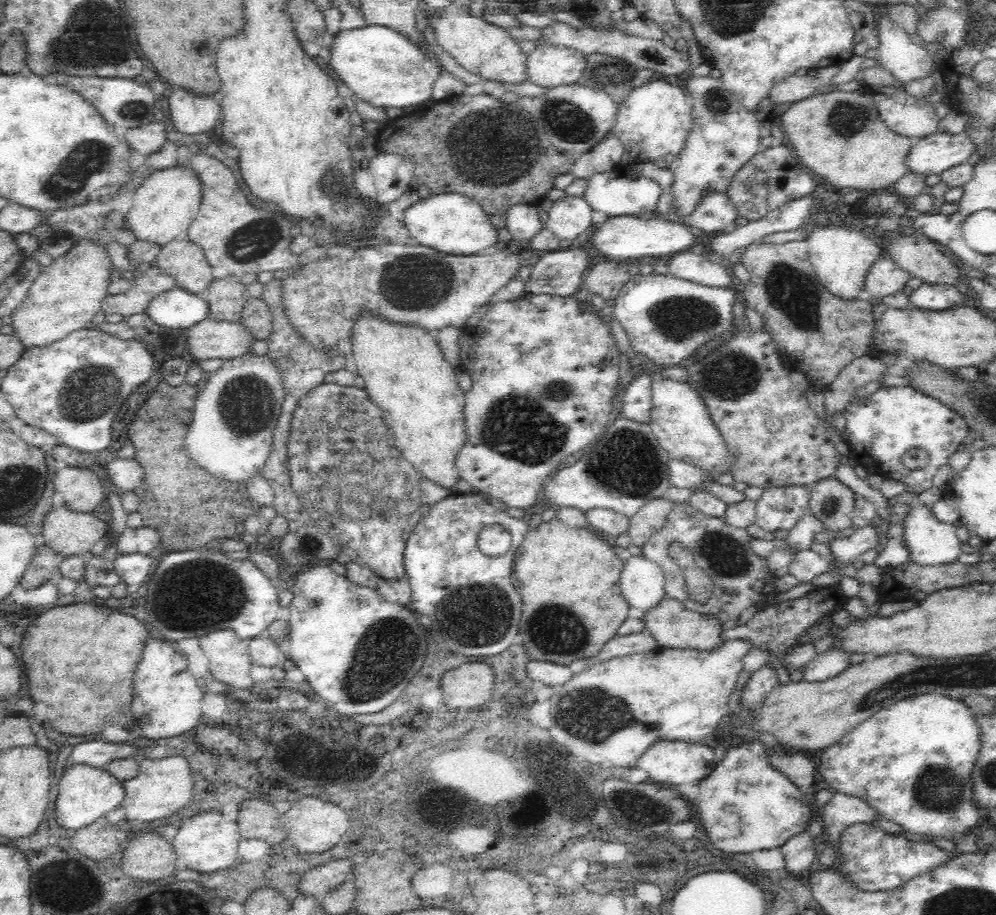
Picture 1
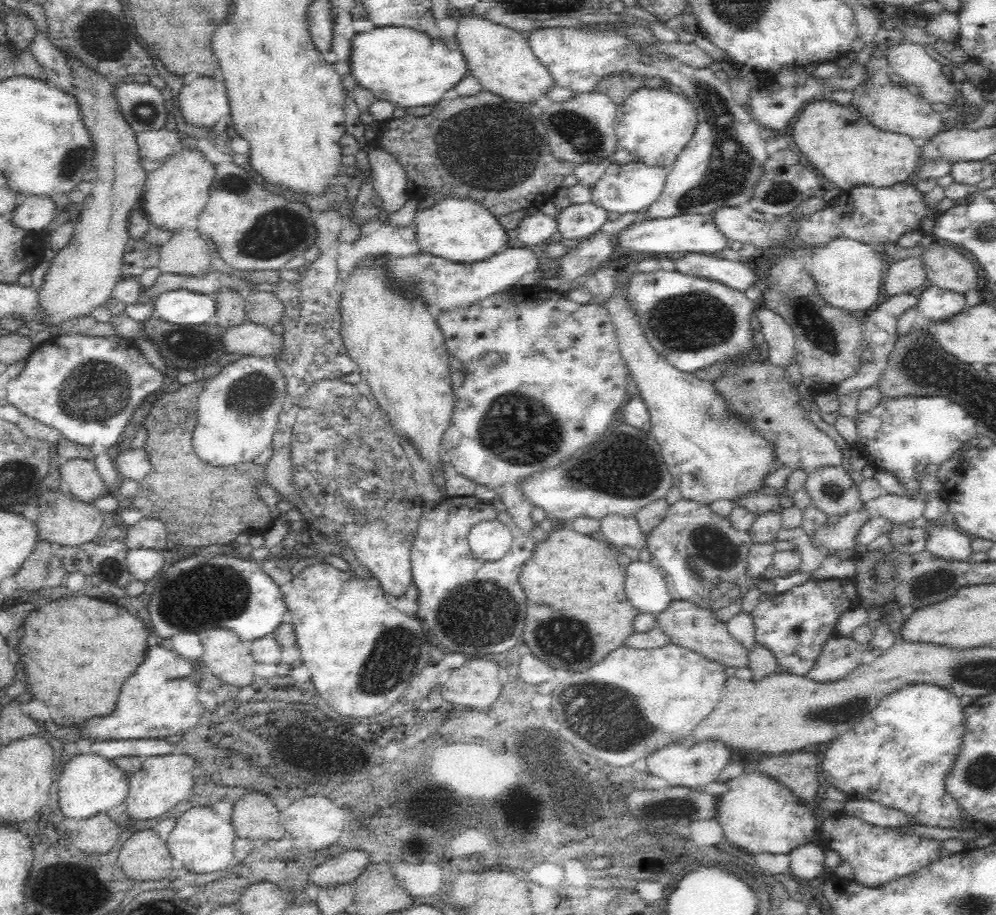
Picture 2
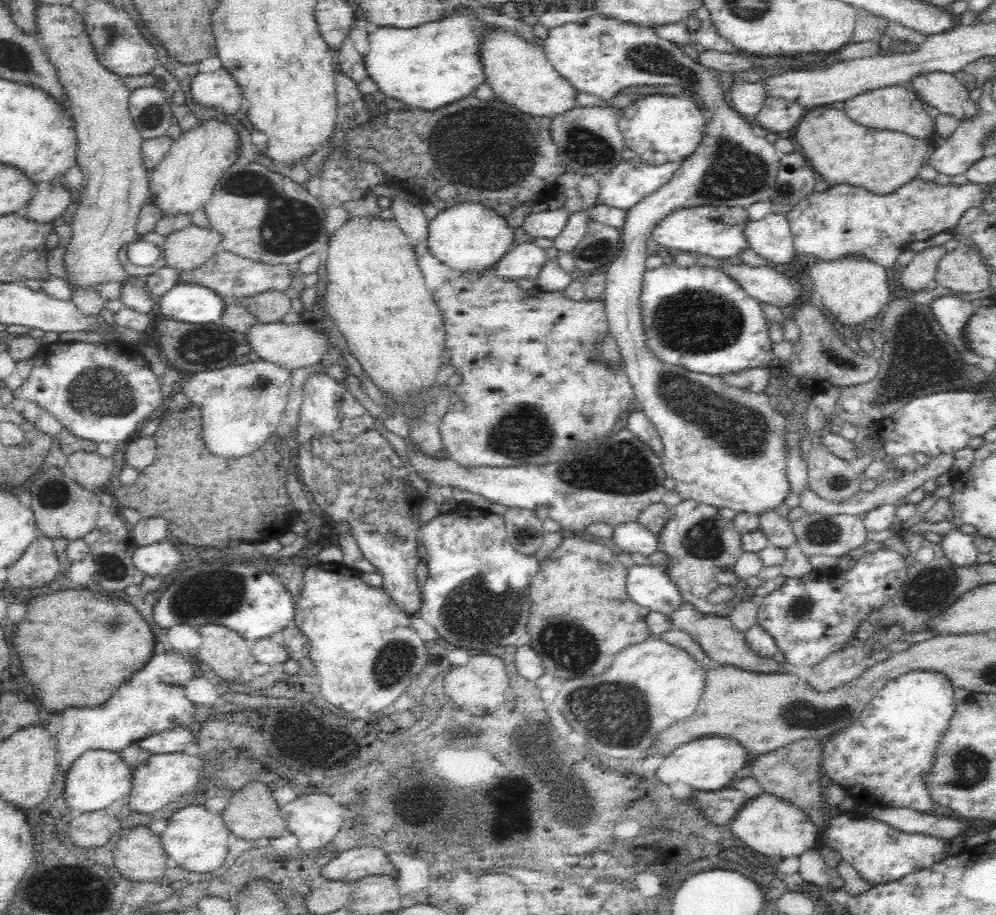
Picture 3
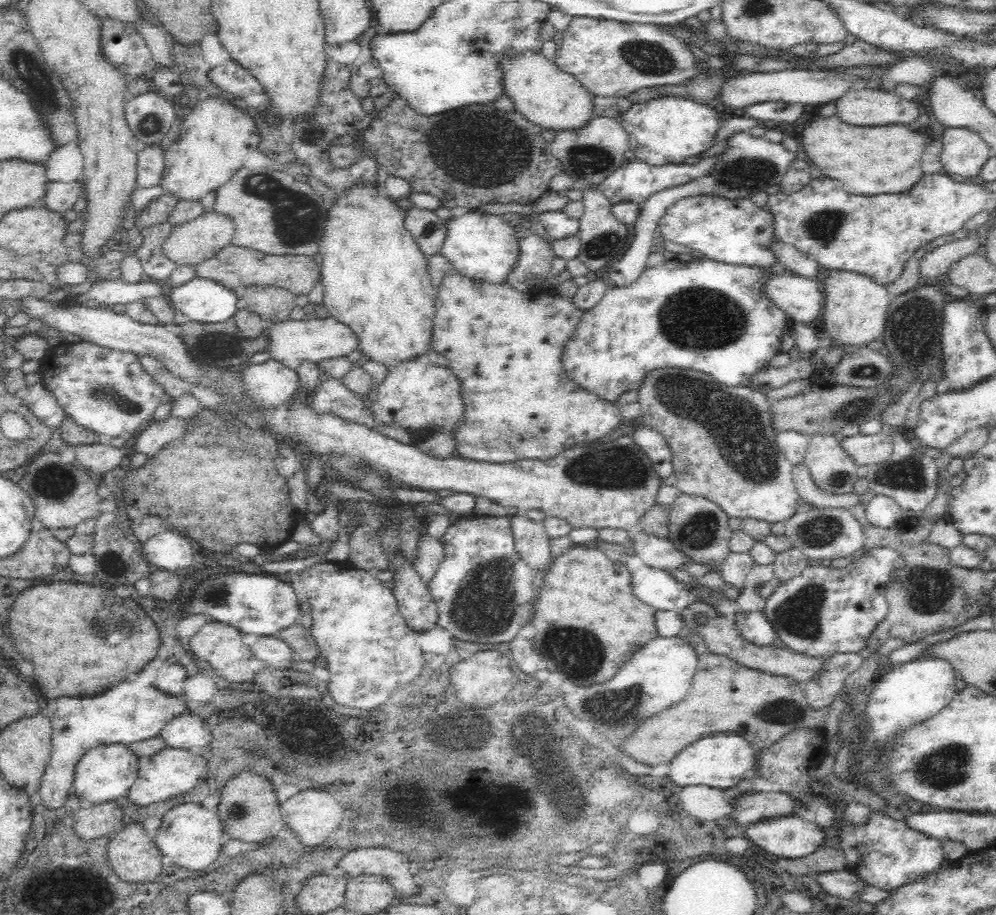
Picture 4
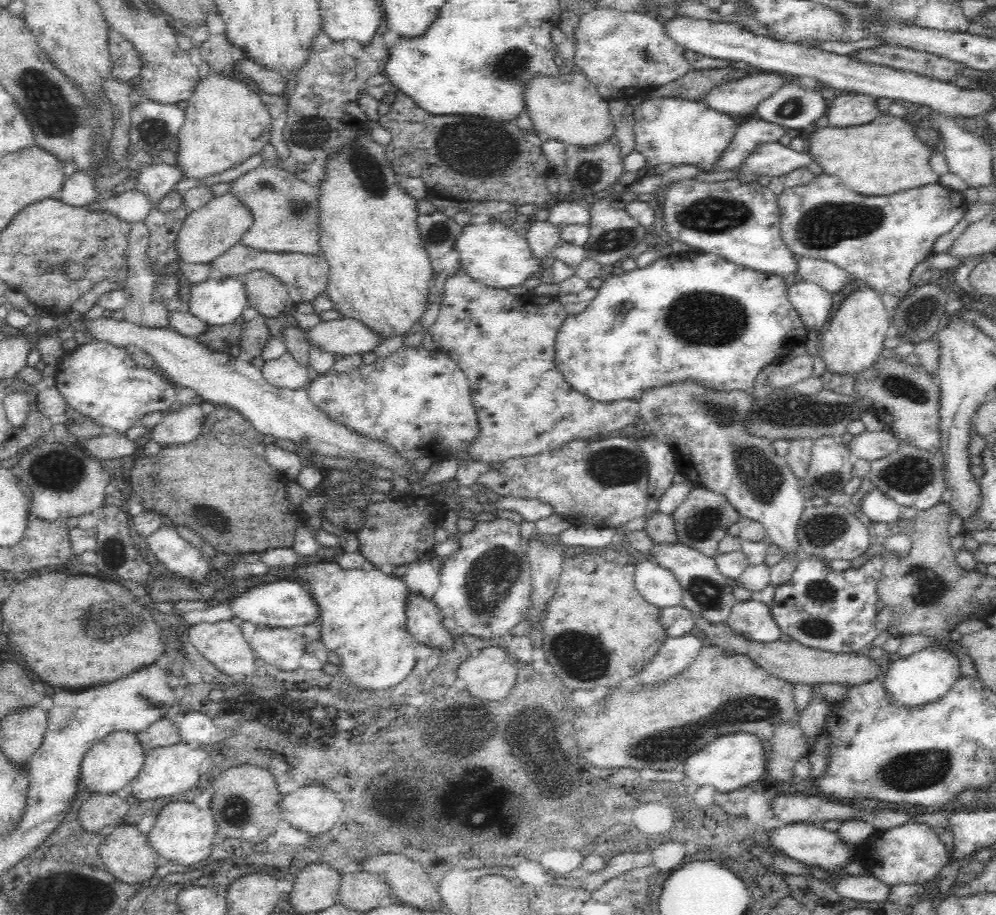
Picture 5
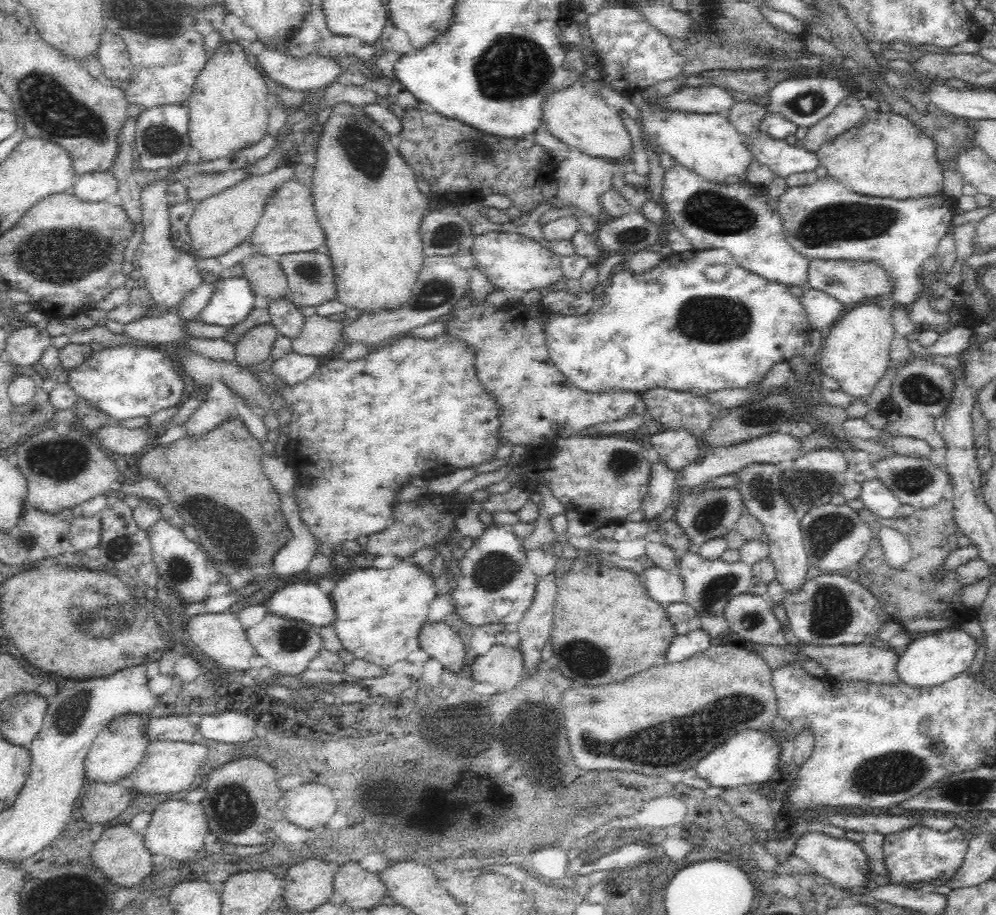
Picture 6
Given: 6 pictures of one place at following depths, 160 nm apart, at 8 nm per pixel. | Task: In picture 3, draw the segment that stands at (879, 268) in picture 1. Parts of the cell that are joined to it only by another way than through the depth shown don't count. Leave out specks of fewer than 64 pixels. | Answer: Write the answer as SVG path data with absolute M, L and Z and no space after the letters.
M928 246L918 252L908 266L900 269L900 285L914 293L923 291L936 279L939 263L947 253L944 246Z

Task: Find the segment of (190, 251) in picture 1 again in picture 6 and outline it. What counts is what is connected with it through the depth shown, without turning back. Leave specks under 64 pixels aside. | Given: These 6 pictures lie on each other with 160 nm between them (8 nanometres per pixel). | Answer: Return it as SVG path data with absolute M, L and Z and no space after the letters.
M289 166L276 167L267 174L249 176L214 196L205 198L197 203L188 223L190 235L194 242L191 253L199 258L216 258L232 248L249 240L264 212L268 198L288 180L293 180L293 169Z

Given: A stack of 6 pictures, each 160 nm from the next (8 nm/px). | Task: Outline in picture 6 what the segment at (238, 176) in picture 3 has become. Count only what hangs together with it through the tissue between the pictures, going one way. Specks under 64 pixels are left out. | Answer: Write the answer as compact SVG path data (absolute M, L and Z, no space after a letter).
M295 180L284 182L266 202L264 212L249 239L255 254L266 254L272 258L291 253L310 253L327 242L323 226L320 225L313 207L311 187Z

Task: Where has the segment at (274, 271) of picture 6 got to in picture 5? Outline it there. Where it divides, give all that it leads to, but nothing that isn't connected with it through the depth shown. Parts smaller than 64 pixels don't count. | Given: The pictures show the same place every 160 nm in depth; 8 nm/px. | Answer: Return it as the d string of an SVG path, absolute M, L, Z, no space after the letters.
M252 270L244 281L250 307L265 318L286 315L295 306L286 286L270 272Z

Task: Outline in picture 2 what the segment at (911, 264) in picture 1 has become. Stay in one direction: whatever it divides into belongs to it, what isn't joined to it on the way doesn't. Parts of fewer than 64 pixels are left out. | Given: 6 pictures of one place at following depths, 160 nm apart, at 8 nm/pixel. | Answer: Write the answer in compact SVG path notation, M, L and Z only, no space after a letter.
M933 244L921 256L927 278L941 290L966 294L980 286L978 268L956 248Z

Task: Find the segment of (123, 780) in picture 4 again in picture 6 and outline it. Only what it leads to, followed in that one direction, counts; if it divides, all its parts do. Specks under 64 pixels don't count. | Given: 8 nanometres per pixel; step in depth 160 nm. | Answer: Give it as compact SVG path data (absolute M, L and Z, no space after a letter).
M122 713L115 716L92 742L85 759L86 779L89 781L118 781L128 776L144 759L149 738L148 718L141 714Z

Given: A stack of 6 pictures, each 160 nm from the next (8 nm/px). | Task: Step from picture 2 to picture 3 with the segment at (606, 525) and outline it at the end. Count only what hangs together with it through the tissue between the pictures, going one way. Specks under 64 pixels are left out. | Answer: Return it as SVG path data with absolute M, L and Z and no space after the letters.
M626 522L616 527L613 539L620 548L625 550L626 555L636 552L642 556L652 556L658 552L658 536L649 532L640 523Z

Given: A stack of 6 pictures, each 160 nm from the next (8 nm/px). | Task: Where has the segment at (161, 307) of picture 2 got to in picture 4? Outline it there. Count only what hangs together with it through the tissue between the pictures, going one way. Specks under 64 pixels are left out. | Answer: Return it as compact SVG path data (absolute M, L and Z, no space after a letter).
M195 277L170 291L169 300L173 309L186 315L192 322L217 324L236 315L238 297L223 283Z

